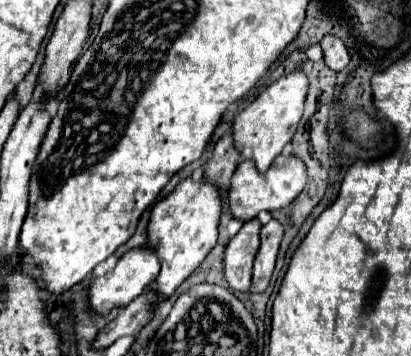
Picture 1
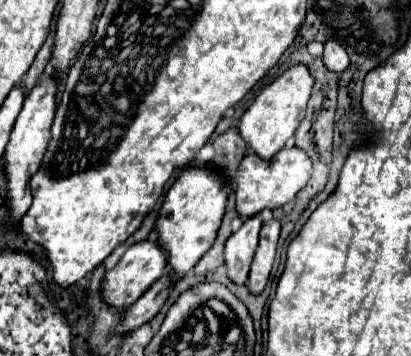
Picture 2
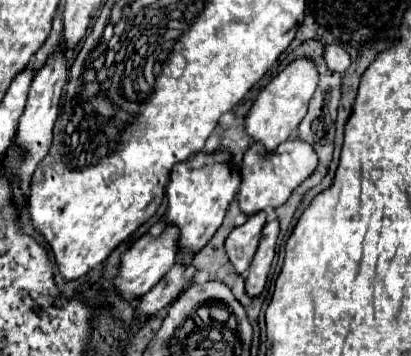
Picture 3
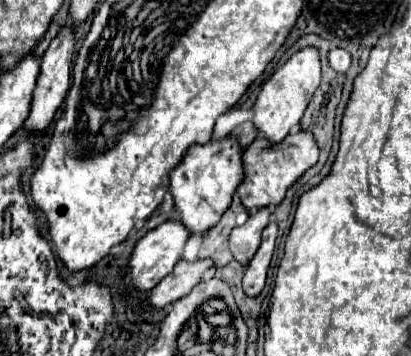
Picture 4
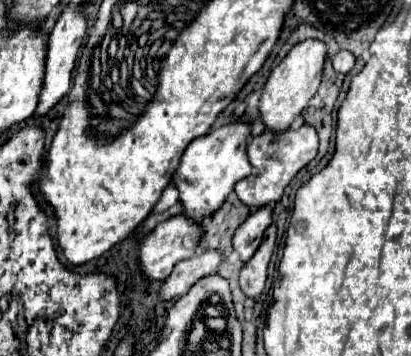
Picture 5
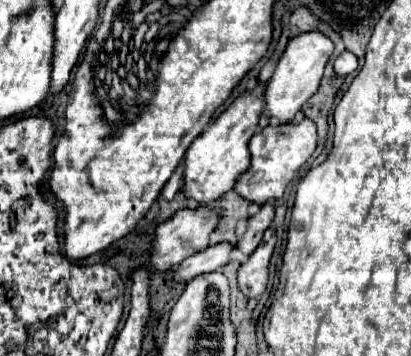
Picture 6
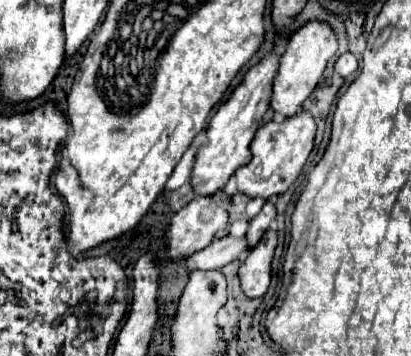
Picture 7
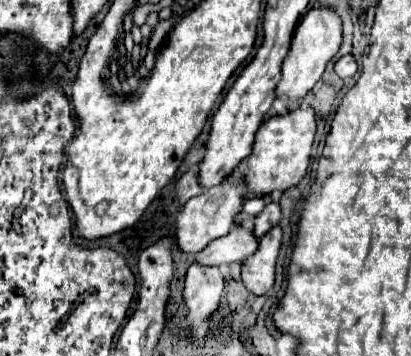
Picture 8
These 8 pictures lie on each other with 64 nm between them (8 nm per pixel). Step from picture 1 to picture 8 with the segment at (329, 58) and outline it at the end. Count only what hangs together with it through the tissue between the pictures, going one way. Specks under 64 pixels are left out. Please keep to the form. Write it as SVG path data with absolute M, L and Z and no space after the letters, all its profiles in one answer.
M348 54L348 56L342 56L342 58L340 58L340 60L334 64L334 70L336 70L336 74L338 74L342 80L348 80L348 78L352 78L352 76L356 74L356 70L358 70L354 56L352 56L352 54Z

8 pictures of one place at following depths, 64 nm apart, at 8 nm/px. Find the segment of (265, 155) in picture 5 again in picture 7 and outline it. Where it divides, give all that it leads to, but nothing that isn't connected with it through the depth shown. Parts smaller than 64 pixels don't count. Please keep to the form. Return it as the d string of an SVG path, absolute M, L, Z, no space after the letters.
M306 110L296 116L284 118L282 122L274 122L274 120L266 122L262 128L258 128L250 144L252 160L236 170L238 192L250 198L260 196L264 200L276 194L284 194L294 184L294 180L302 174L304 164L314 146L314 136L316 136L316 122Z

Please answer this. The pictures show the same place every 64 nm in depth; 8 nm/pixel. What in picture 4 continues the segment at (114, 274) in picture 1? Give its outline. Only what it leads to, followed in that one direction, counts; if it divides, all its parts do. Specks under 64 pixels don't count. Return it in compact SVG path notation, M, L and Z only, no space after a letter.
M166 220L158 228L150 230L140 242L136 244L132 256L130 256L130 270L132 270L132 284L138 290L152 290L164 276L168 276L174 268L174 264L184 254L184 244L188 240L188 230L180 224L180 220Z

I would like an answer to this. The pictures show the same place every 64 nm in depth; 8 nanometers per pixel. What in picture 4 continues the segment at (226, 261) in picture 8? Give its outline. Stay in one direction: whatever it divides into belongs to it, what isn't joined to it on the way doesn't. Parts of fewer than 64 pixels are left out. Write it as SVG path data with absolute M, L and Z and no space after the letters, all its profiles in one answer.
M204 258L204 260L194 260L194 262L188 262L188 260L180 260L172 274L168 274L150 294L150 304L156 306L156 308L162 308L166 304L172 304L176 302L178 298L186 296L190 292L192 286L196 286L202 276L206 272L214 270L214 260L212 258Z

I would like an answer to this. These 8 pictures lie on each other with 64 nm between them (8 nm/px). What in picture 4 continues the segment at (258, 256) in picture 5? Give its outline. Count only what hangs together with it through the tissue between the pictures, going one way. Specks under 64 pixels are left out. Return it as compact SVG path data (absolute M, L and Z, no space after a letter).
M276 222L268 224L262 232L262 244L256 252L256 256L252 258L252 262L246 266L244 278L242 278L242 288L248 296L258 296L264 290L266 284L266 272L274 254L274 246L276 246L276 234L278 234L278 226Z

